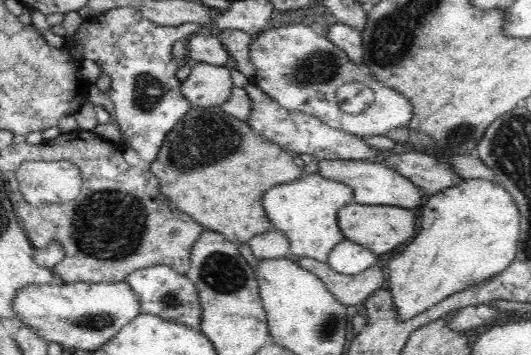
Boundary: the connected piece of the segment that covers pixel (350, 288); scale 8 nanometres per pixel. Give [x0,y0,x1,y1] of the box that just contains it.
[294,257,386,308]

